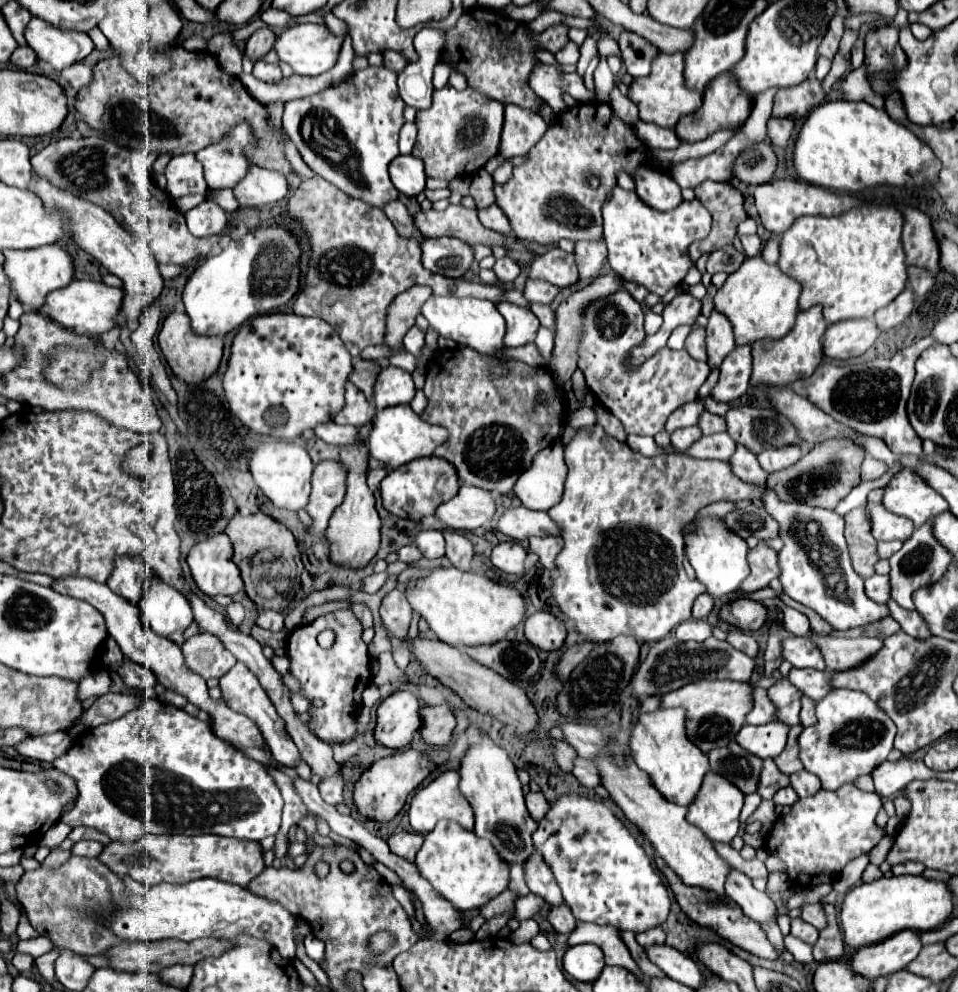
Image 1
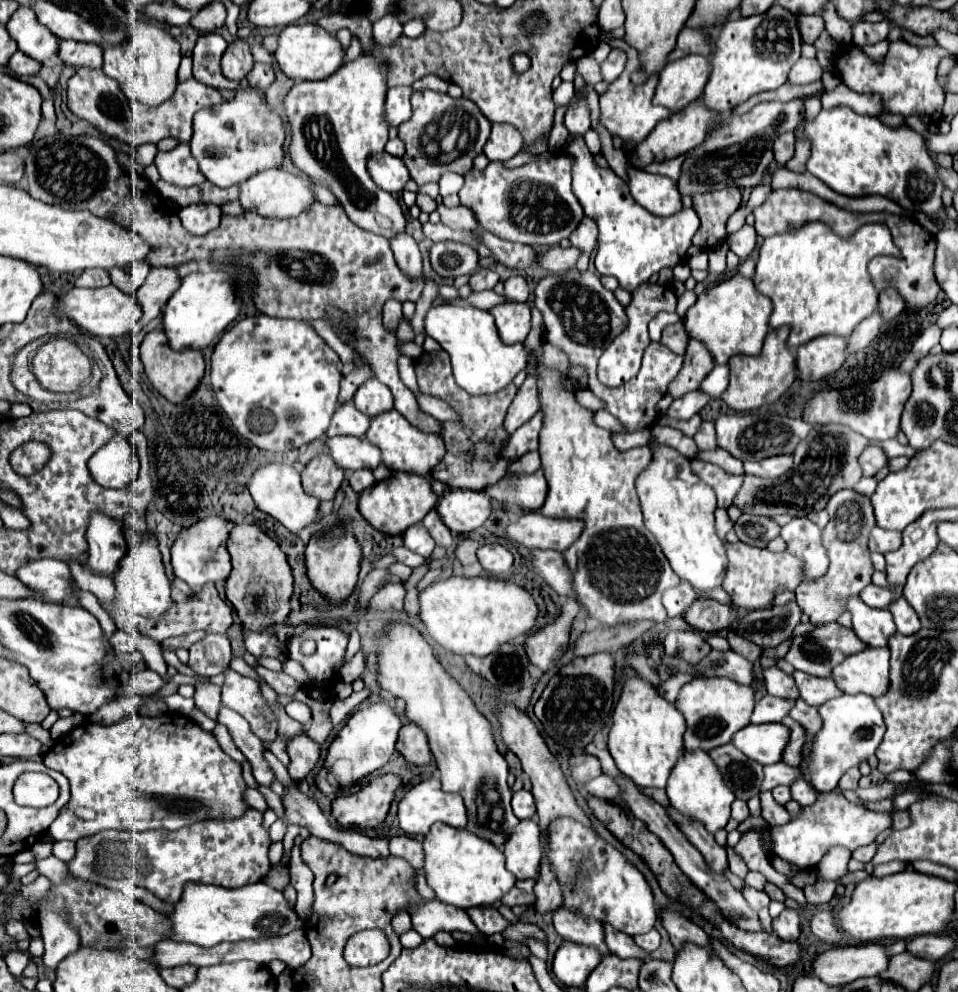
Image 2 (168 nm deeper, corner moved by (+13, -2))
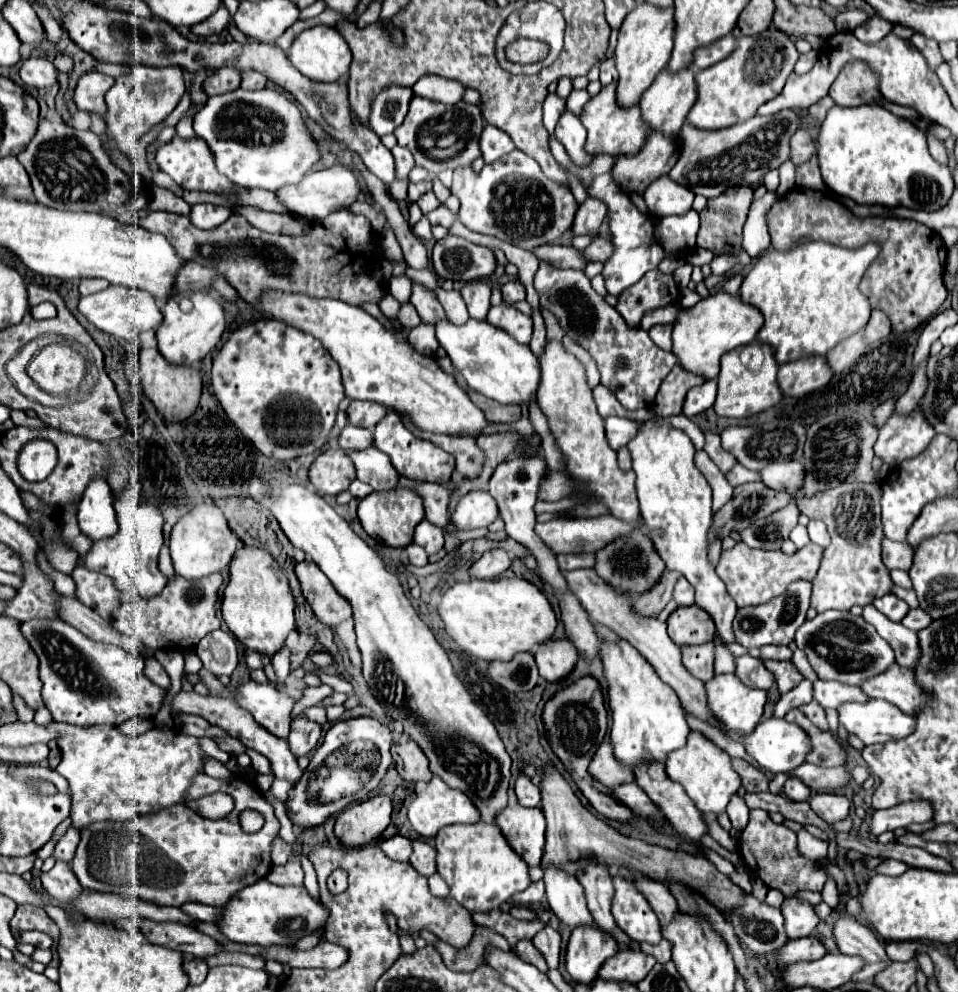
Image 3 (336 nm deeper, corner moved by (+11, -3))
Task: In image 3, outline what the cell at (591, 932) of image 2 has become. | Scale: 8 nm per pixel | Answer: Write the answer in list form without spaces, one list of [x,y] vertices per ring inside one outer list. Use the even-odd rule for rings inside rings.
[[[544,870],[546,900],[552,912],[570,928],[592,924],[590,910],[586,906],[584,890],[572,874],[562,874],[562,870]]]

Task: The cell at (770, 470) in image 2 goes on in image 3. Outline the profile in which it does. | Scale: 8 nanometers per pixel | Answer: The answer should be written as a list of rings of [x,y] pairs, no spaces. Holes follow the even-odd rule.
[[[772,462],[762,470],[762,482],[778,492],[796,494],[798,486],[802,486],[802,462]]]

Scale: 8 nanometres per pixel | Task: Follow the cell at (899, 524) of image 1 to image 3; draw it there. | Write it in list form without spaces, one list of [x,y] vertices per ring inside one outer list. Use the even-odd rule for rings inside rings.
[[[884,540],[882,542],[882,562],[886,564],[888,570],[910,570],[914,558],[914,548],[908,542],[892,542]]]

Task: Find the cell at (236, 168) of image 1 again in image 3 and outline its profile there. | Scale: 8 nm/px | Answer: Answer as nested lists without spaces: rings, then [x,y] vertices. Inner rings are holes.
[[[234,90],[208,98],[206,106],[194,118],[194,132],[206,140],[216,156],[218,172],[246,188],[280,190],[286,184],[298,184],[320,160],[320,148],[306,128],[298,106],[278,90]],[[266,110],[270,116],[256,112]],[[264,124],[264,126],[262,126]]]

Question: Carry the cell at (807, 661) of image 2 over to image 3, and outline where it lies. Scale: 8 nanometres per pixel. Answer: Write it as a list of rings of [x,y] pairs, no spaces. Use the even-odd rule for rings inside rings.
[[[828,610],[816,614],[816,618],[806,620],[798,628],[796,644],[806,652],[820,680],[838,680],[852,686],[860,686],[866,678],[882,674],[882,670],[888,670],[896,662],[892,646],[874,630],[874,626],[852,612]]]

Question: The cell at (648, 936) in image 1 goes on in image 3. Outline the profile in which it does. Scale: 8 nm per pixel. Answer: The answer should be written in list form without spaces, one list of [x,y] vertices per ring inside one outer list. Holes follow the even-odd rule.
[[[662,940],[660,944],[656,944],[656,946],[652,946],[652,944],[648,944],[648,942],[644,942],[644,944],[640,944],[640,950],[642,952],[646,952],[646,954],[650,954],[650,956],[654,956],[656,960],[658,960],[658,964],[666,964],[668,960],[670,960],[670,942],[668,940]]]

